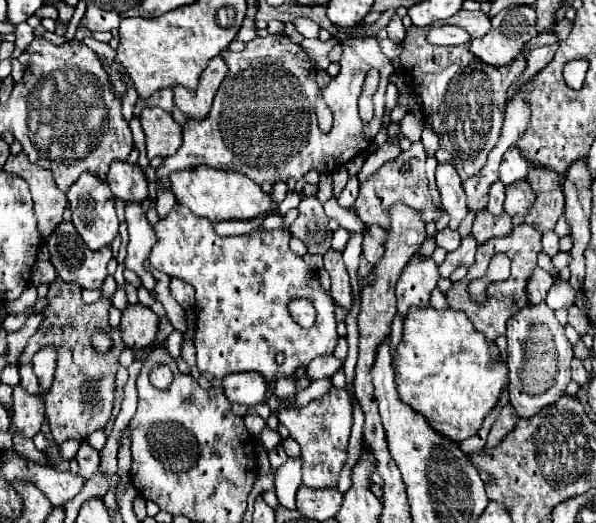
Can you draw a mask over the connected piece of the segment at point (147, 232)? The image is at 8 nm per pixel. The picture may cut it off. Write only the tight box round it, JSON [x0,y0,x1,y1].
[125,205,157,291]

